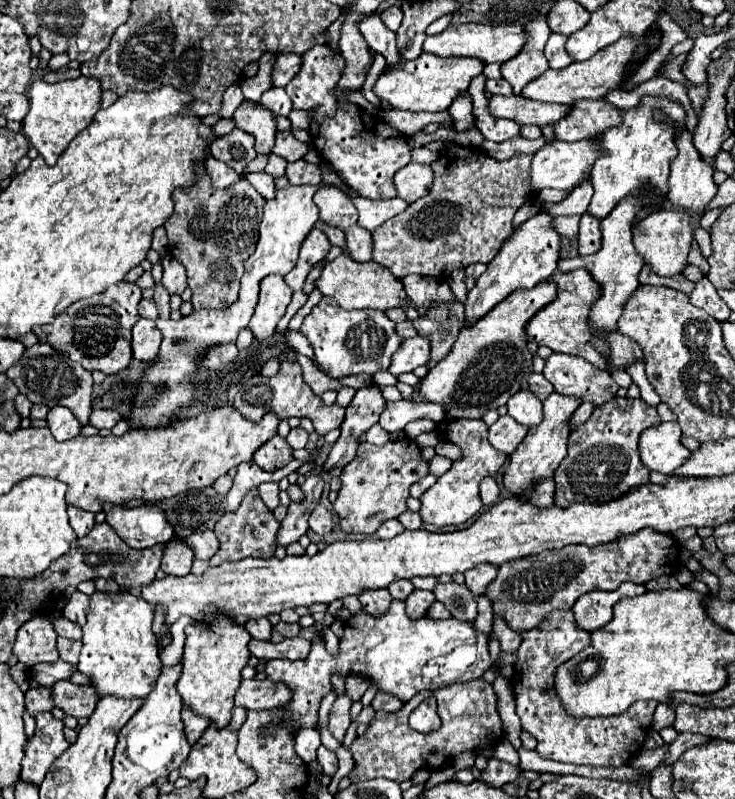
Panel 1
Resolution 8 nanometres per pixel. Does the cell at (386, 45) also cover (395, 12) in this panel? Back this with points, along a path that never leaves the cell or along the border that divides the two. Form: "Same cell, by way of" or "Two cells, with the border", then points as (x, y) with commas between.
Two cells, with the border (381, 14), (381, 18), (384, 22), (384, 25), (386, 25), (388, 29), (391, 29), (392, 31), (396, 32)

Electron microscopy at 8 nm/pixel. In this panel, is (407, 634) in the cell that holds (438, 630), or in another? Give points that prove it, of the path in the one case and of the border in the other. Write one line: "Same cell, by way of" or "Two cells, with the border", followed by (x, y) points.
Same cell, by way of (424, 641)

